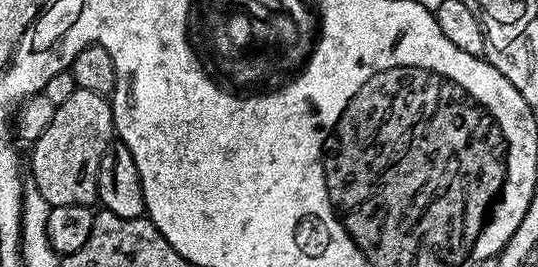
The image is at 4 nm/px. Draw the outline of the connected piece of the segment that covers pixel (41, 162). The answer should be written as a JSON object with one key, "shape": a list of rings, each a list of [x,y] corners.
{"shape":[[[76,88],[66,102],[56,104],[49,130],[33,141],[31,164],[29,160],[29,176],[35,179],[33,187],[41,190],[52,208],[62,204],[94,205],[99,195],[99,167],[115,139],[110,99],[93,94],[93,90]]]}

